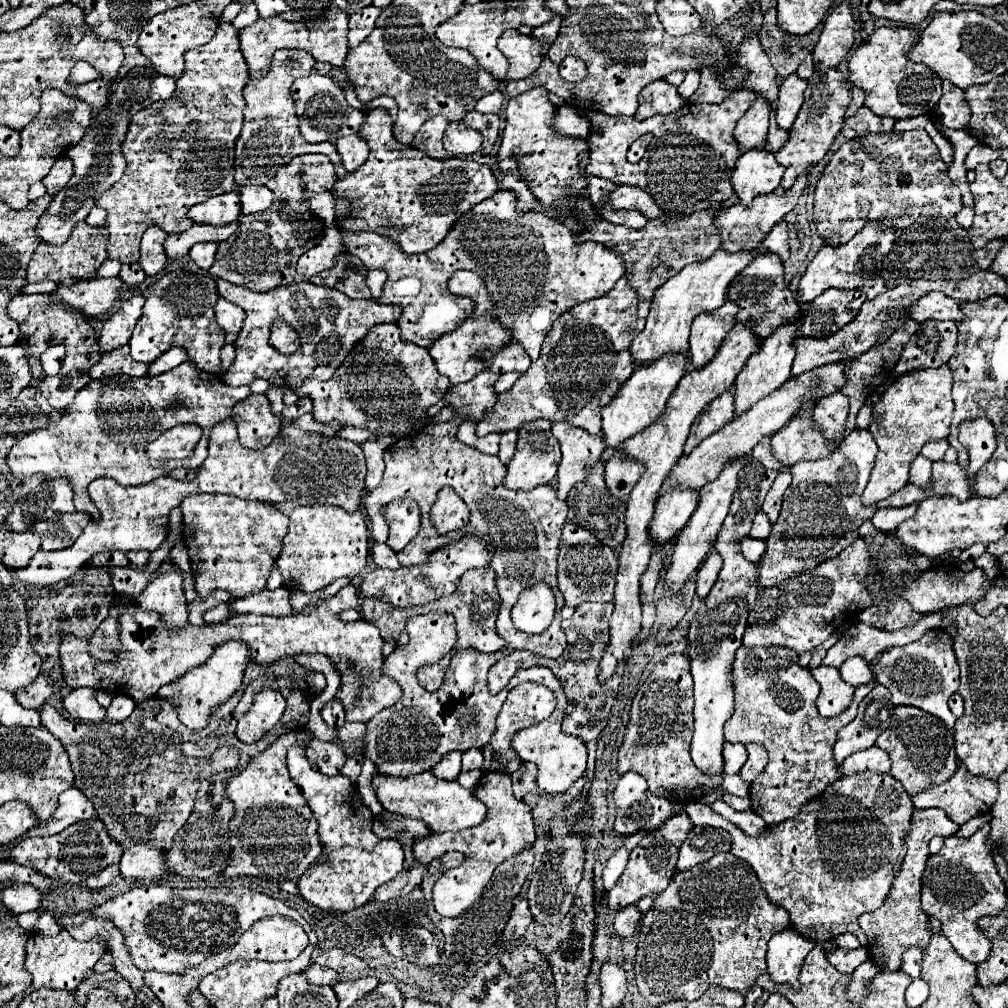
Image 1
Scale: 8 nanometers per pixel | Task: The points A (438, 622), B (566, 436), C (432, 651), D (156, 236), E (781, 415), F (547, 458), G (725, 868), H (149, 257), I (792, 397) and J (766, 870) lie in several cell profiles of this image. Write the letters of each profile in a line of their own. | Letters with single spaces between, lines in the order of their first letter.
A C
B
D H
E I
F
G
J

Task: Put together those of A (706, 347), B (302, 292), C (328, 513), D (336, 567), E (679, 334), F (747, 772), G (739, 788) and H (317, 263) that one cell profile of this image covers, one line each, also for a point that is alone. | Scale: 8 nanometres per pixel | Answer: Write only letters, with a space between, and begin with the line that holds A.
A
B
C D
E
F
G
H

